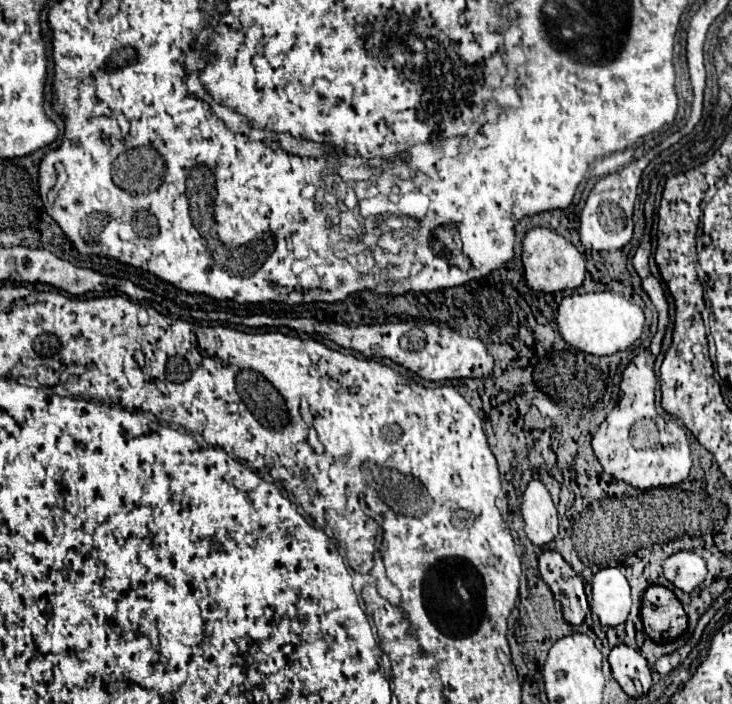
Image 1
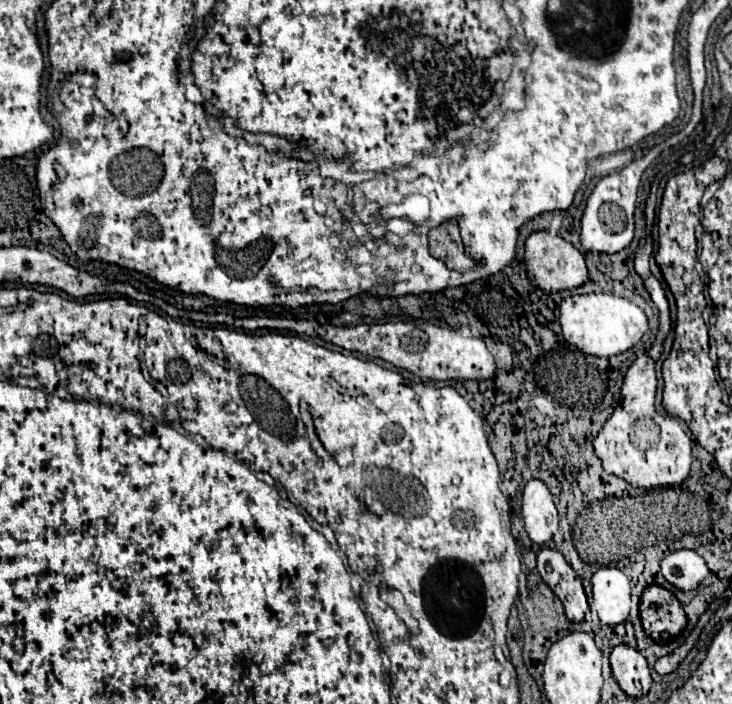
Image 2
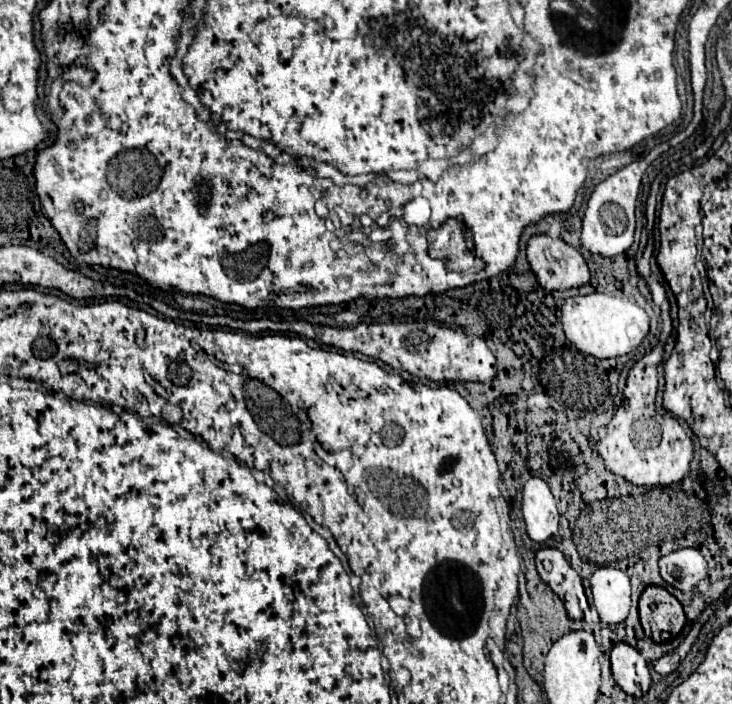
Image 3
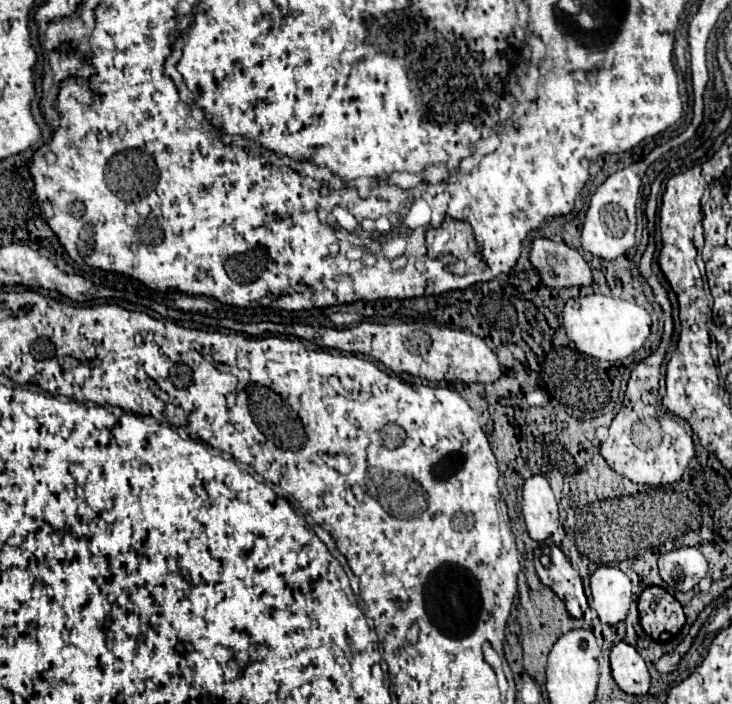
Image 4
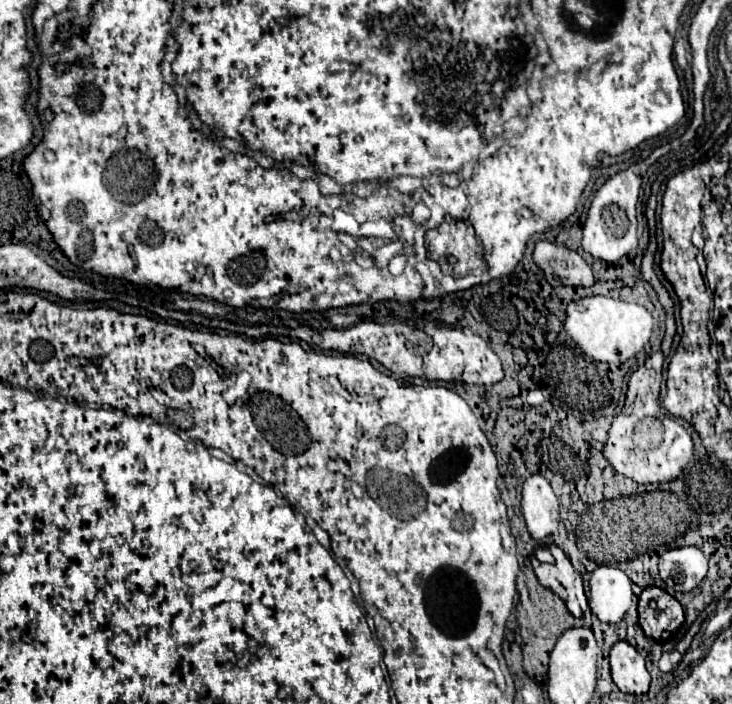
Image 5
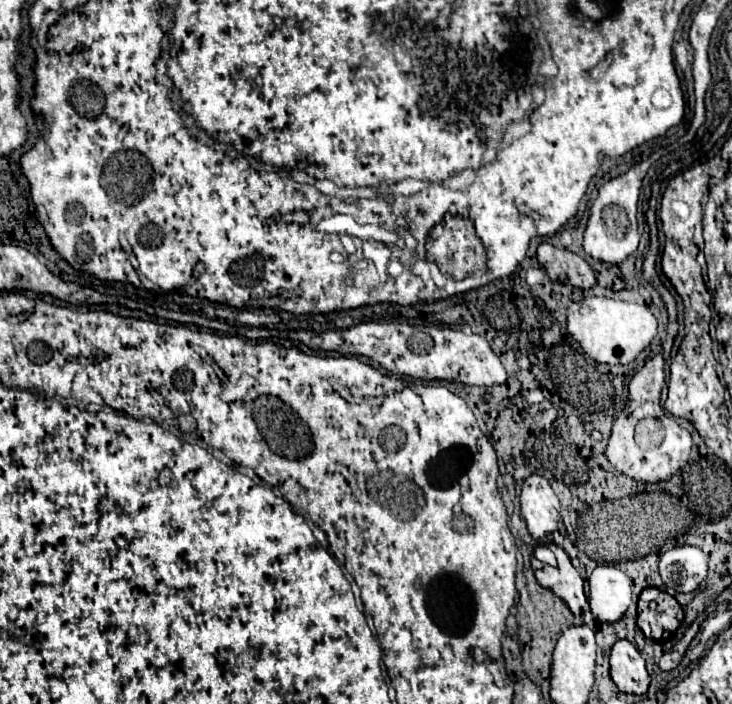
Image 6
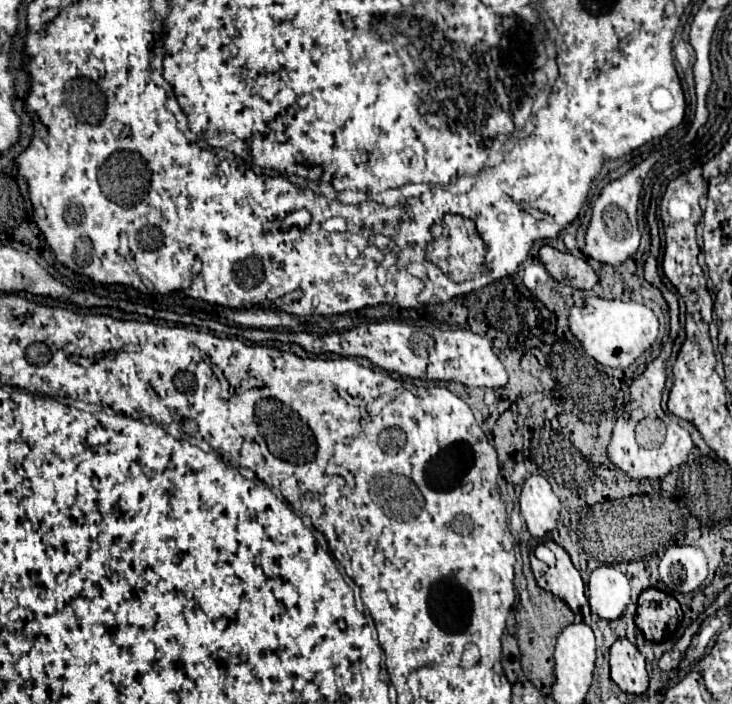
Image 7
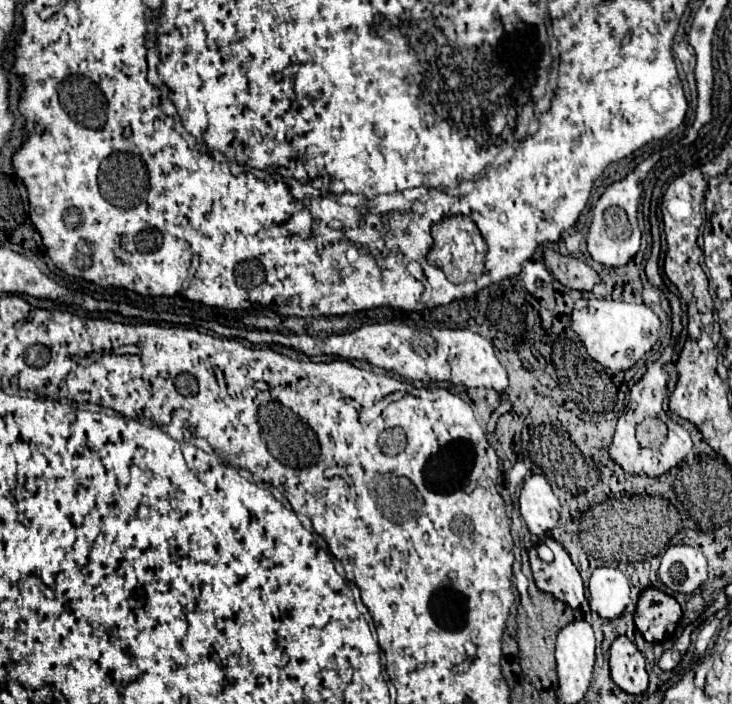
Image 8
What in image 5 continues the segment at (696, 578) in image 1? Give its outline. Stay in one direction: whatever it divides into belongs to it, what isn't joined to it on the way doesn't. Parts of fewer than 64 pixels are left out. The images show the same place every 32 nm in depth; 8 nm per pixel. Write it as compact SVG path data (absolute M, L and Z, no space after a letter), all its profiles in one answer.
M684 546L668 550L658 560L660 578L676 592L694 590L708 572L708 560L700 548Z

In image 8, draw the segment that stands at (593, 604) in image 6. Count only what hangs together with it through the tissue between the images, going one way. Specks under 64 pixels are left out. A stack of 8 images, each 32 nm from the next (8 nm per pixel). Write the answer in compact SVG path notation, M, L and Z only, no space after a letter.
M596 568L588 582L590 608L600 618L618 618L630 602L630 582L616 568Z

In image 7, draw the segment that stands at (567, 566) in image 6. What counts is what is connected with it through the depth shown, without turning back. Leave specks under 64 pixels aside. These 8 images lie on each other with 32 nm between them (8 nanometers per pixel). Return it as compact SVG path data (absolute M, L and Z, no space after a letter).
M546 542L546 546L556 554L556 566L550 568L548 564L540 562L534 554L530 554L536 582L540 588L564 600L574 614L580 614L582 606L586 604L584 582L580 578L580 572L574 568L570 556L562 546L558 546L556 542Z

